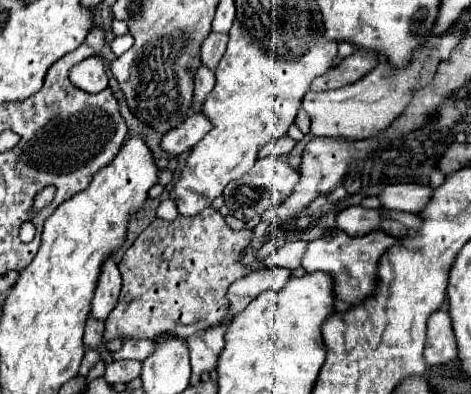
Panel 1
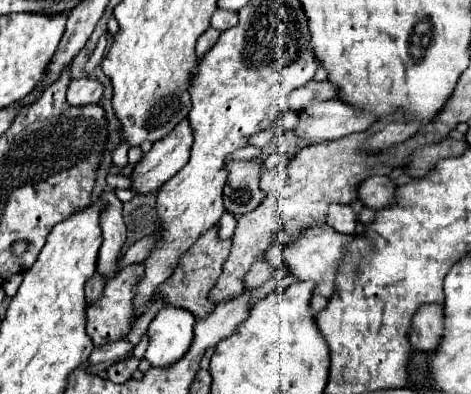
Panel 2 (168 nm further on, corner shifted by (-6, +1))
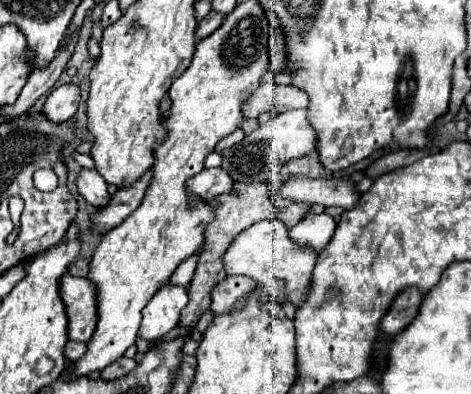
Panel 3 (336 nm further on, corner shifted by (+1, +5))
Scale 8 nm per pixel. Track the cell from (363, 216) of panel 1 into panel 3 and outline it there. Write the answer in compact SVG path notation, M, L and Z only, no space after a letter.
M321 213L321 215L307 215L305 219L301 219L293 229L289 229L289 237L295 243L301 243L303 247L321 253L321 249L325 249L325 245L331 241L333 231L335 231L333 217Z

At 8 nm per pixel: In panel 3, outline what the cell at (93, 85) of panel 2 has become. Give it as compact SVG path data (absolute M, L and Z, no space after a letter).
M67 83L67 85L61 85L51 91L41 113L49 121L59 125L59 123L69 121L75 115L77 107L79 107L79 87L73 83Z

